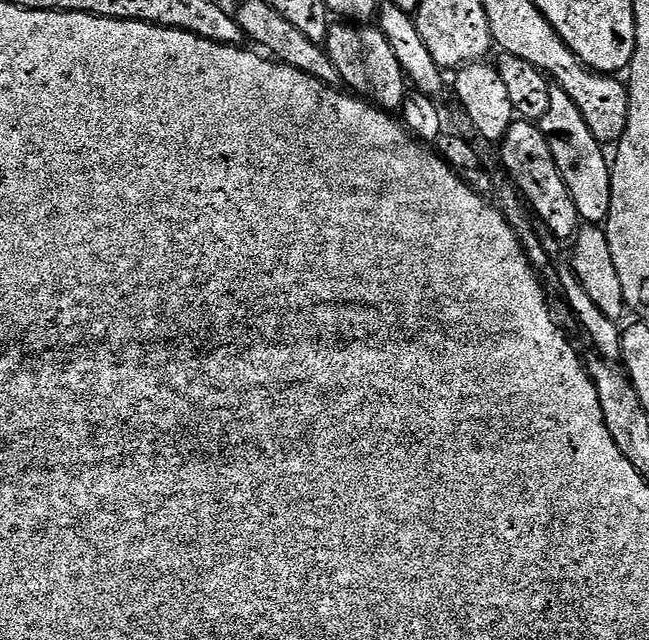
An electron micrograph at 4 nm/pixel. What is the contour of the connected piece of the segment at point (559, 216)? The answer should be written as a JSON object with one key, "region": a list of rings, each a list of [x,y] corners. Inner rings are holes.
{"region":[[[523,118],[513,119],[504,139],[499,141],[498,159],[508,172],[512,184],[534,213],[535,219],[540,221],[548,232],[552,231],[558,239],[571,241],[582,221],[562,182],[562,174],[558,174],[554,154],[550,154],[550,142],[546,142],[539,123]]]}

